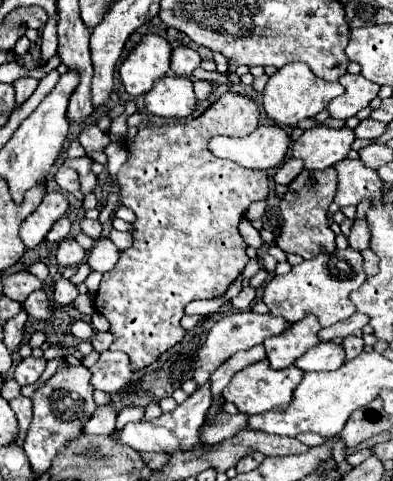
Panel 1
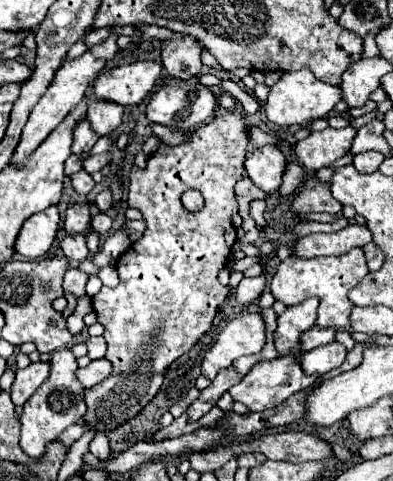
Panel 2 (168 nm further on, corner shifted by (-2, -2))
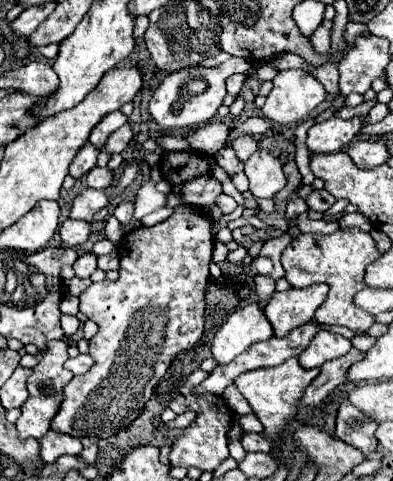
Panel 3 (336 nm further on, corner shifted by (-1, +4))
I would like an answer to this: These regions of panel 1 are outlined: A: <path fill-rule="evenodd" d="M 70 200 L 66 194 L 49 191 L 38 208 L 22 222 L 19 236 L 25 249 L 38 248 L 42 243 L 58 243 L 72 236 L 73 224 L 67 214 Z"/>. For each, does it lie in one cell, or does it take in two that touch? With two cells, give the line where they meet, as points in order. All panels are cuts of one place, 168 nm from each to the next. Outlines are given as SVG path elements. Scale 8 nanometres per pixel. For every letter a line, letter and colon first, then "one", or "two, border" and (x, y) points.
A: two, border (66, 215), (63, 215), (50, 228), (44, 238), (45, 242)

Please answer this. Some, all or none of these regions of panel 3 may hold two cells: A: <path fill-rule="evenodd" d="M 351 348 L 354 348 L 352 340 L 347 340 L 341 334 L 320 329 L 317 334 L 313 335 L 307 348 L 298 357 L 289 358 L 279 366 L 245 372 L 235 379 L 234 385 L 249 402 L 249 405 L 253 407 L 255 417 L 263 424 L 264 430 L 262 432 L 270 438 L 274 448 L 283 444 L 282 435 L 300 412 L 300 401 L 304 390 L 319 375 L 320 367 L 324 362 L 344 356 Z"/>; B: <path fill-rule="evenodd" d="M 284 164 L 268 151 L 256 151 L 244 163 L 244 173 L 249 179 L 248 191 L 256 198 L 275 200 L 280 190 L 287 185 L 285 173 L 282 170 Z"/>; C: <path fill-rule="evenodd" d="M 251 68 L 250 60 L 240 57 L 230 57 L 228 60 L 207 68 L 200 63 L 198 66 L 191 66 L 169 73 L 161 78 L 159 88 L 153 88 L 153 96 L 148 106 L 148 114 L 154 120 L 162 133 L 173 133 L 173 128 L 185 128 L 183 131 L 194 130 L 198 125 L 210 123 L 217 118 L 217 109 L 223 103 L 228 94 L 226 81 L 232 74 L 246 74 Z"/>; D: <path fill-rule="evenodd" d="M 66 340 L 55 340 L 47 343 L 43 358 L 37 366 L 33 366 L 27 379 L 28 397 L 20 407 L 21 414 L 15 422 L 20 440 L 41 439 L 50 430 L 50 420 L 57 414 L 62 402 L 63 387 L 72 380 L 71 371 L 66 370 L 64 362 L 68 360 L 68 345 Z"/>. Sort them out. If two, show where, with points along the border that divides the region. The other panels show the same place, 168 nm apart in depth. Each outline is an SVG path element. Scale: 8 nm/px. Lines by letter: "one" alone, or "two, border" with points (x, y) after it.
A: two, border (298, 357), (297, 361), (303, 367), (319, 367)
B: one
C: one
D: one

